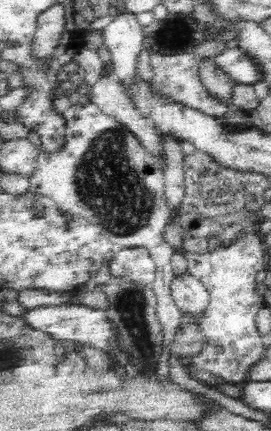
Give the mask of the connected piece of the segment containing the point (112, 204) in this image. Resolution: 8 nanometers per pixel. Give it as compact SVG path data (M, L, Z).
M80 97L76 105L71 105L62 113L62 118L66 123L65 143L60 151L38 154L34 171L29 175L29 191L52 198L63 213L85 218L91 224L101 226L112 243L118 243L126 249L146 248L149 251L157 268L155 280L151 285L157 295L156 317L163 327L163 347L167 349L157 364L169 365L168 350L176 331L182 325L180 317L183 313L170 295L170 287L174 279L170 258L176 249L165 240L165 229L170 222L170 210L166 205L165 177L160 162L144 149L140 140L136 139L136 136L124 125L102 113L91 98Z

